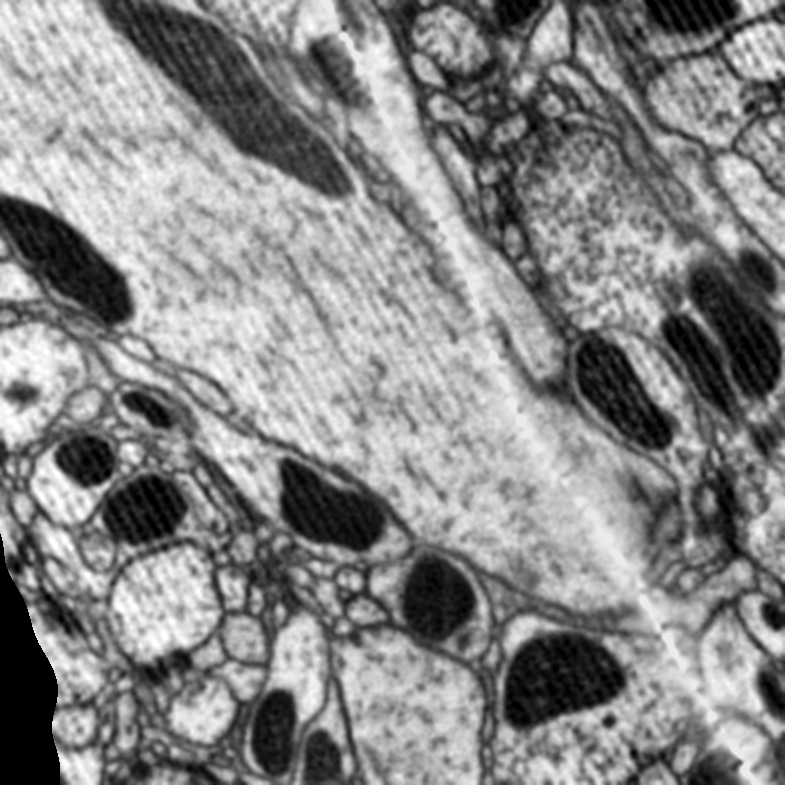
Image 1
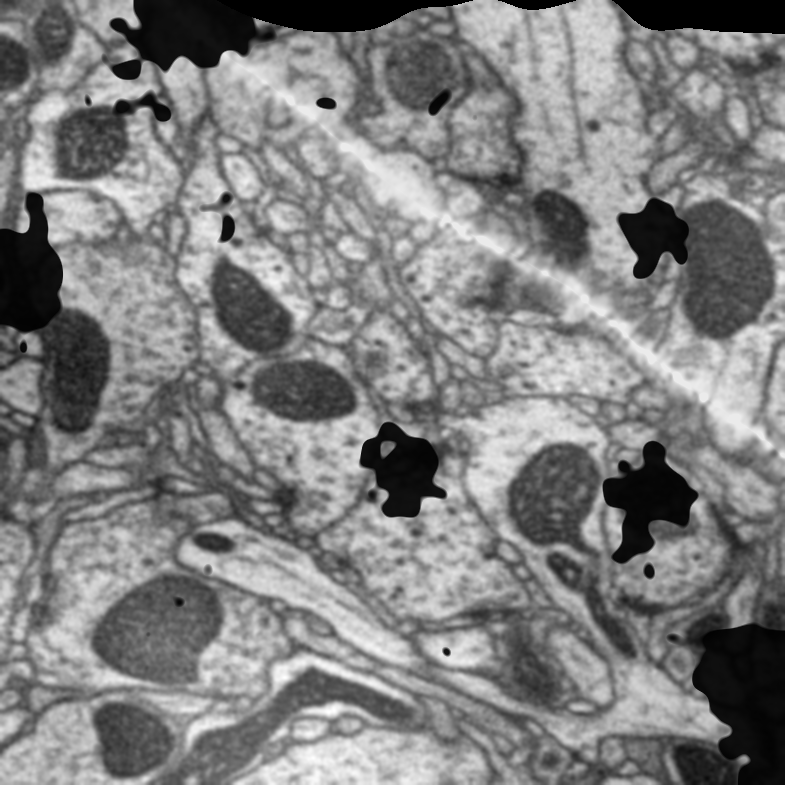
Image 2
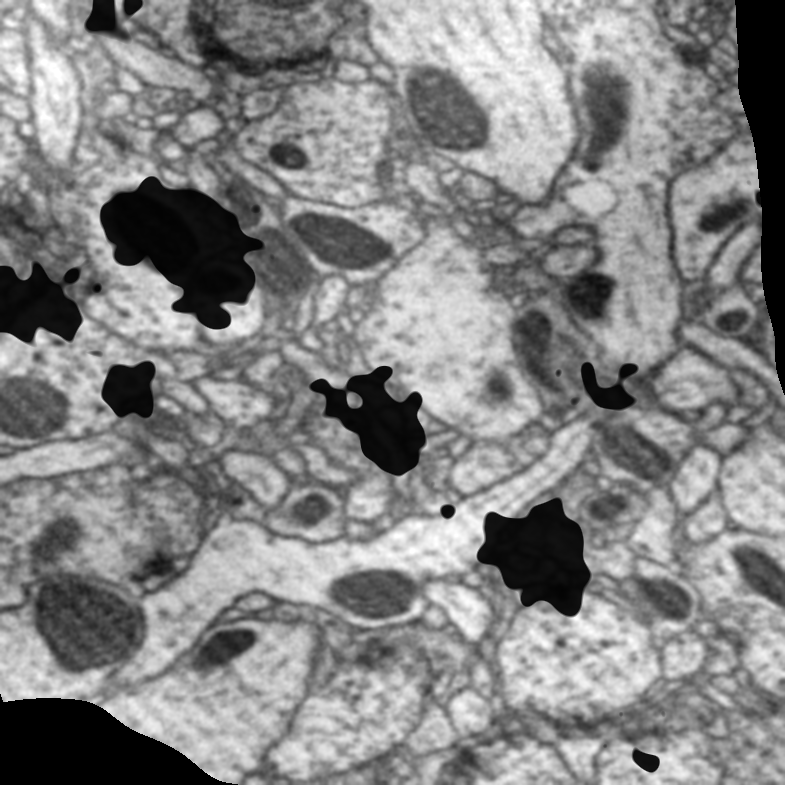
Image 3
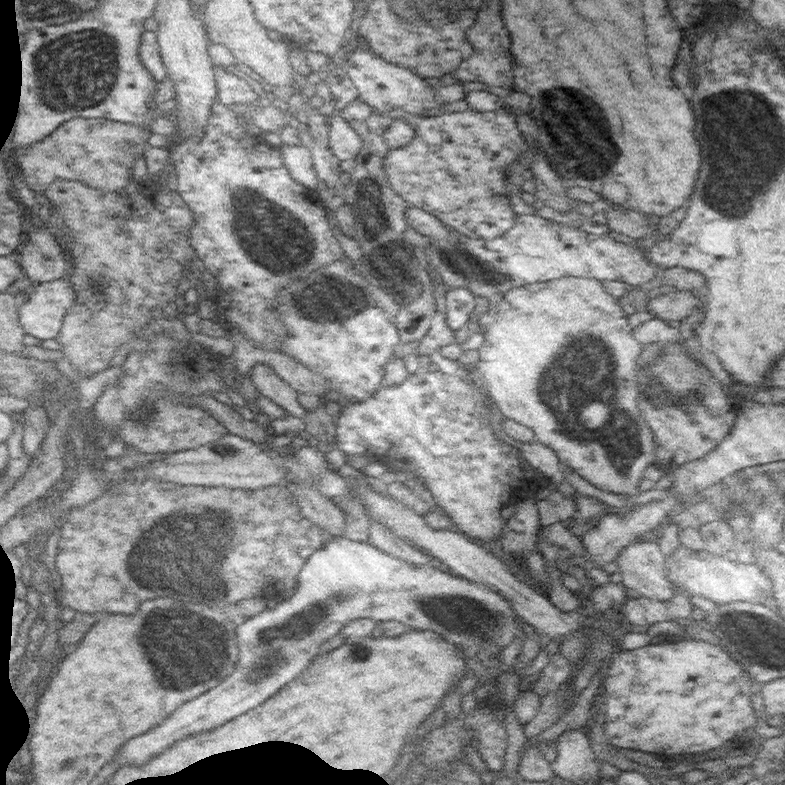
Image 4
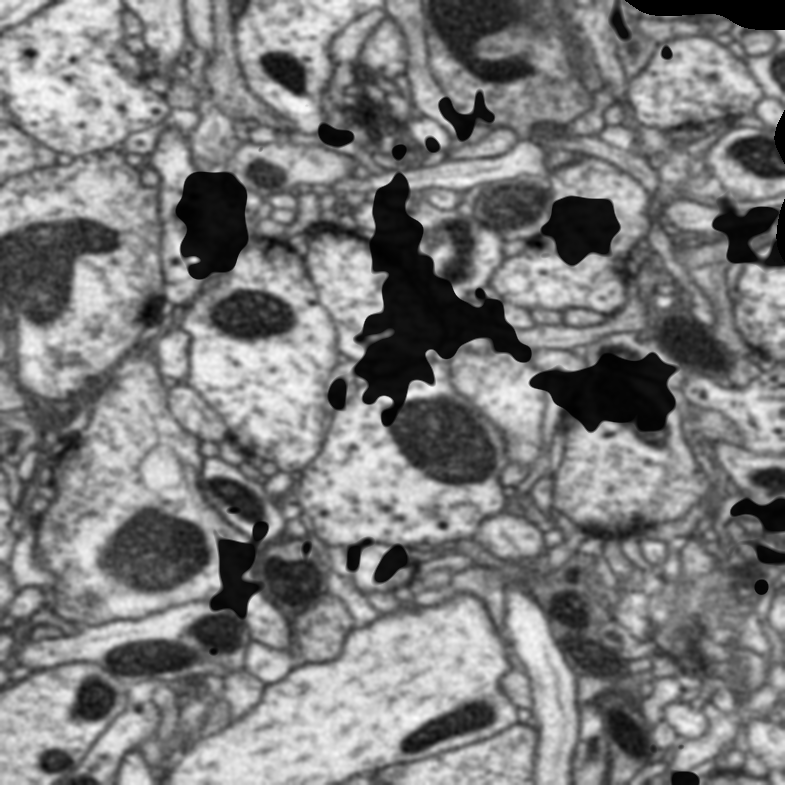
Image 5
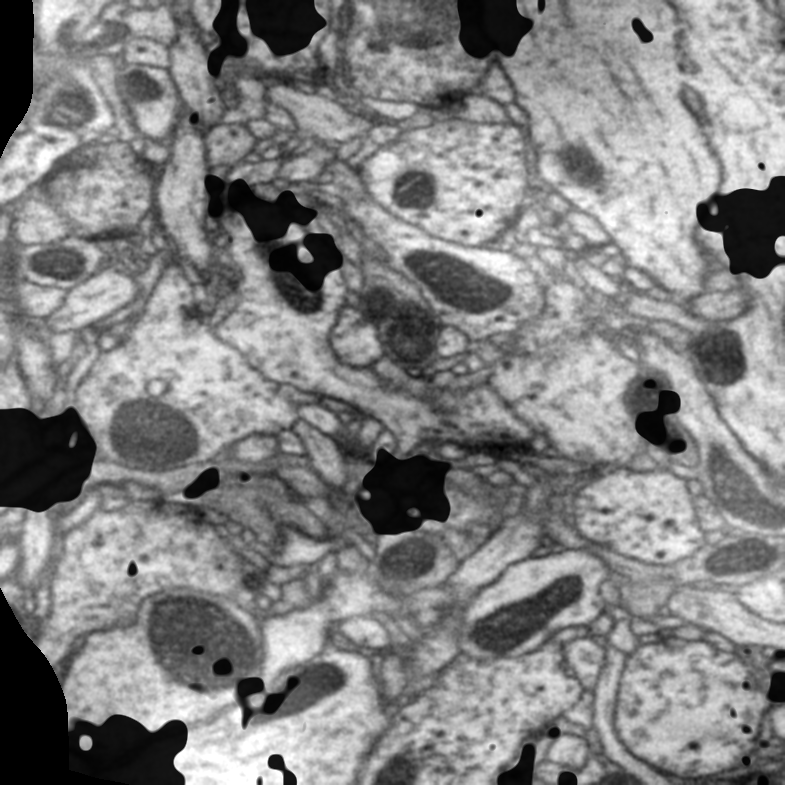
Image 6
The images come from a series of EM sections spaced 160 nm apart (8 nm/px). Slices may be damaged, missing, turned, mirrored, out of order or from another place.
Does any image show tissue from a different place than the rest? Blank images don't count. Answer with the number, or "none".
1

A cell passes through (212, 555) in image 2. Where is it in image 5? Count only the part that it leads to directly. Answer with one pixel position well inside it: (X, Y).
(245, 504)

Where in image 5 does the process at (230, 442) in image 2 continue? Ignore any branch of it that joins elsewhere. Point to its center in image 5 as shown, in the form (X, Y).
(173, 351)

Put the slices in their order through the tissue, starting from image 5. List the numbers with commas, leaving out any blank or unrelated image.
5, 2, 4, 3, 6

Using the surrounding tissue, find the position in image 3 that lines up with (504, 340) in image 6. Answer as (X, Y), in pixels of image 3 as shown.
(380, 297)

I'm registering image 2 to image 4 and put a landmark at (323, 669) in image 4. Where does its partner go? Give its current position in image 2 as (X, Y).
(276, 763)

